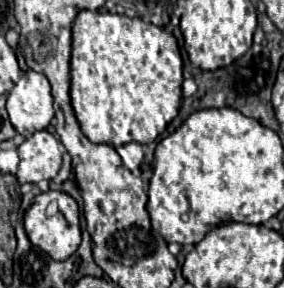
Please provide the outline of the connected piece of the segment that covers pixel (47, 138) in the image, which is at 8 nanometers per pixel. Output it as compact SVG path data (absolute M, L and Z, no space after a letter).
M48 130L34 132L18 146L20 166L16 178L20 184L34 184L40 180L52 180L62 164L62 144Z

